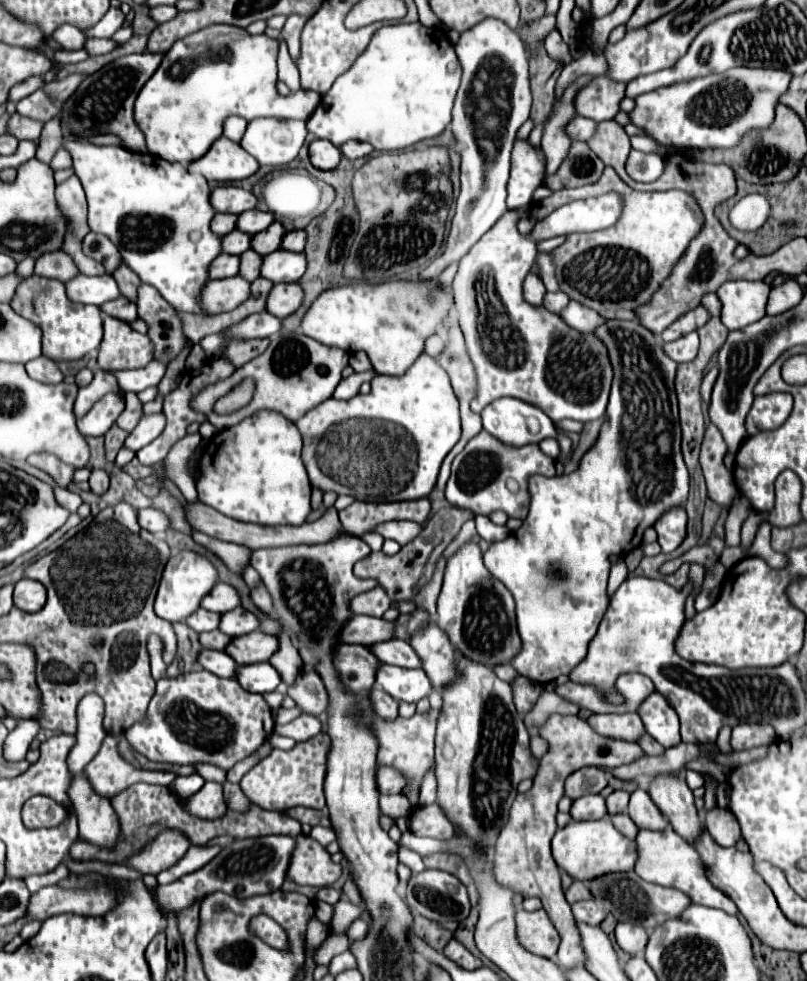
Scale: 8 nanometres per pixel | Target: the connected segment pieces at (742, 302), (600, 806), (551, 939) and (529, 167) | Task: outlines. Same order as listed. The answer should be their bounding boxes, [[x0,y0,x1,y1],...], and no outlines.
[[718,281,770,329],[570,795,606,821],[518,909,560,959],[508,141,542,209]]

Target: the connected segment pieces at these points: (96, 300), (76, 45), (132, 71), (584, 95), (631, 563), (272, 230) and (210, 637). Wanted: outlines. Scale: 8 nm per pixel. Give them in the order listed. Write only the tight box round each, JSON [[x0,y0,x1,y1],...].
[[66,273,120,307],[52,23,86,51],[60,53,162,153],[576,77,624,121],[624,548,644,574],[252,221,286,255],[200,631,232,651]]

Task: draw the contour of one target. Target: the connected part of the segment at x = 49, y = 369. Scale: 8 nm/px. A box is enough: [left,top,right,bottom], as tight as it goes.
[26,355,64,383]

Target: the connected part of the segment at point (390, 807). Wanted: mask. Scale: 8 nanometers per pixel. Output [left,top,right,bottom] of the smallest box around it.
[380,795,410,817]

